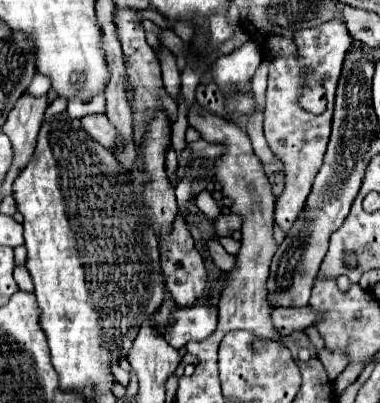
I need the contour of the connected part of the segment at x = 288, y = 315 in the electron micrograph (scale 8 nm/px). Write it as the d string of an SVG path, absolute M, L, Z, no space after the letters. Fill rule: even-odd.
M276 307L272 311L272 323L274 323L274 327L278 329L280 335L290 335L294 331L304 331L314 321L316 321L316 315L312 315L310 307L304 307L304 311L292 311L292 309Z

